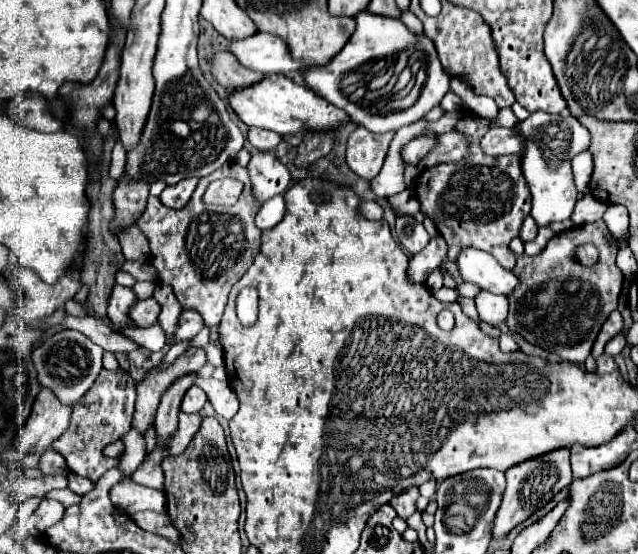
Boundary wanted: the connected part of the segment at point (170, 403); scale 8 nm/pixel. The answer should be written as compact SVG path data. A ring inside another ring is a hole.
M188 373L180 379L176 379L160 397L160 405L156 411L156 433L158 433L158 441L166 441L178 425L178 413L180 413L180 401L184 397L184 393L188 391L188 387L192 387L196 383L198 375L196 373Z

